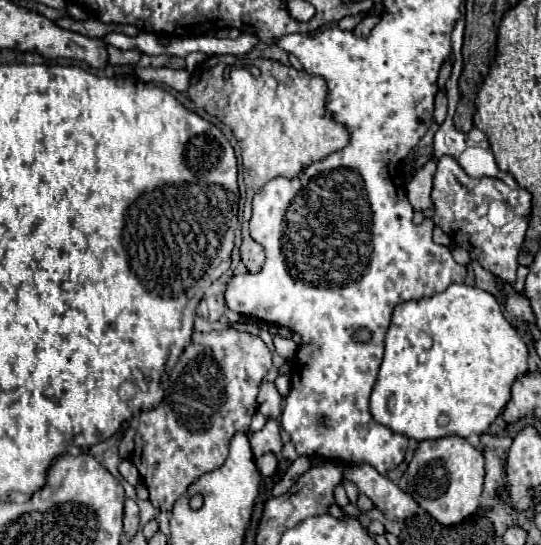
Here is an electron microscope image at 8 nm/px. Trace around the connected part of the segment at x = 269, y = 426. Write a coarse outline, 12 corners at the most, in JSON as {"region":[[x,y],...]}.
{"region":[[268,420],[260,432],[248,434],[254,458],[278,454],[282,440],[278,422]]}

